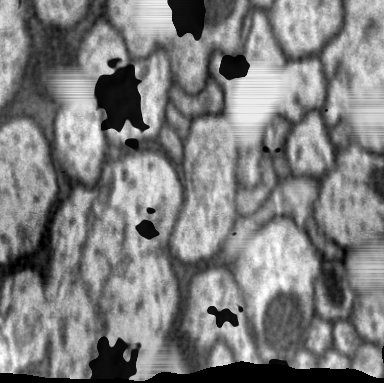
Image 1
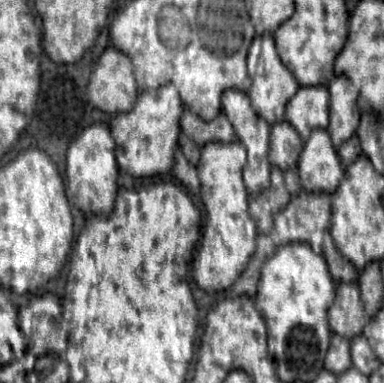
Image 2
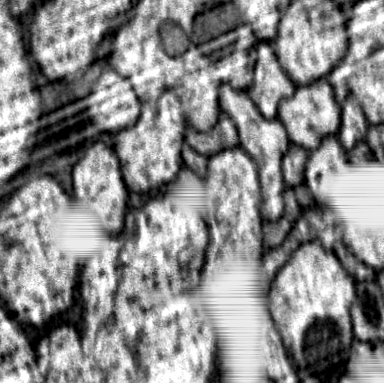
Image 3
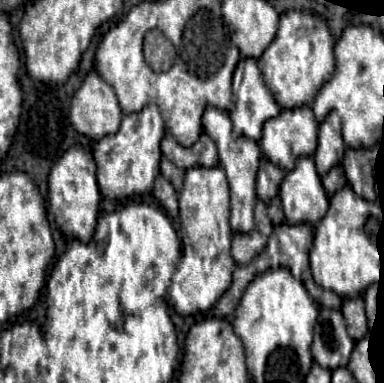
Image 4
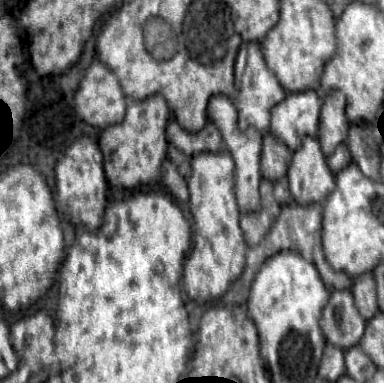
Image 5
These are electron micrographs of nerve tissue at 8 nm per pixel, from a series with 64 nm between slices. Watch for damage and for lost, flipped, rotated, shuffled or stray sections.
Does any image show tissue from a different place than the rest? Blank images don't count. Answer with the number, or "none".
none

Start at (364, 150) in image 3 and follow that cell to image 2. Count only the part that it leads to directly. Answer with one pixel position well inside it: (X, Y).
(351, 150)

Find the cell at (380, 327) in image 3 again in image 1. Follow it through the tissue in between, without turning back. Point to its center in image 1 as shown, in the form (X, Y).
(334, 300)

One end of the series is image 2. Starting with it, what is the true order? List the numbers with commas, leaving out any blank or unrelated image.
2, 5, 4, 1, 3

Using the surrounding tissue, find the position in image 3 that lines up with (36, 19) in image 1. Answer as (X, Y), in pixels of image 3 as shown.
(42, 76)

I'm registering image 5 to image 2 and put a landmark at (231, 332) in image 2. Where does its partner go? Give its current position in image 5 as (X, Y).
(224, 342)

